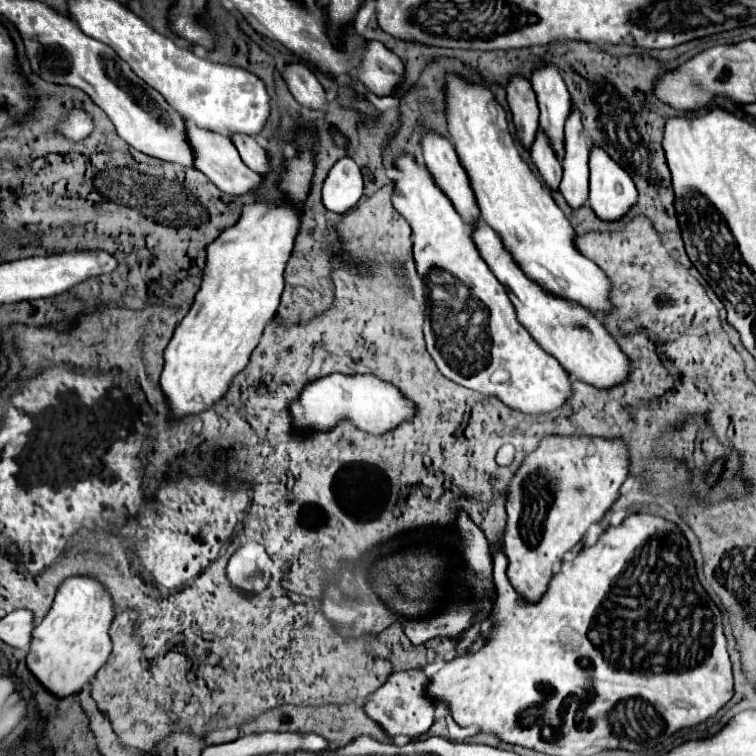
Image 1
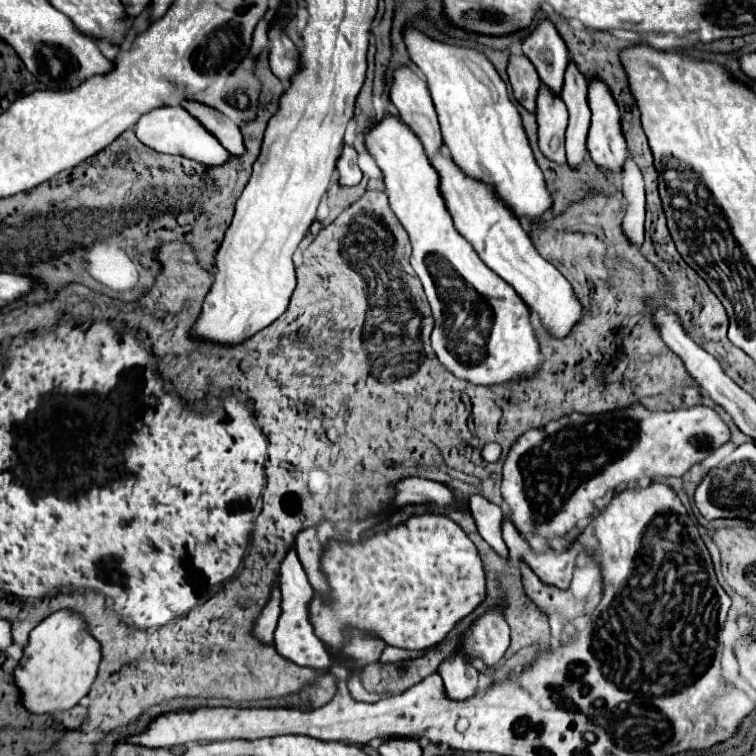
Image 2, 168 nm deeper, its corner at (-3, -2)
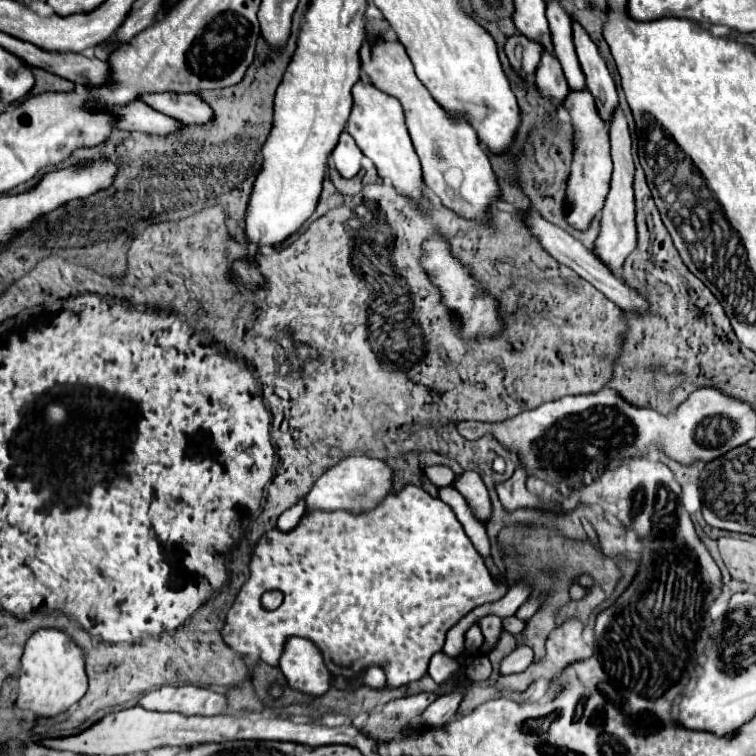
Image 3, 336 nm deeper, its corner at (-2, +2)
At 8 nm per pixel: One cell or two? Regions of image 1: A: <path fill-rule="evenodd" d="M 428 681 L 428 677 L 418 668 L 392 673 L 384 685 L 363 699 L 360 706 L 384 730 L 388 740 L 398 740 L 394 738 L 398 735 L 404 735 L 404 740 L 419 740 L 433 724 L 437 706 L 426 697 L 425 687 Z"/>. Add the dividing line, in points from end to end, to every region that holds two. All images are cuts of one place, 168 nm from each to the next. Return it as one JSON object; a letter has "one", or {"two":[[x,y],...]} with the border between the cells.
{"A":"one"}

